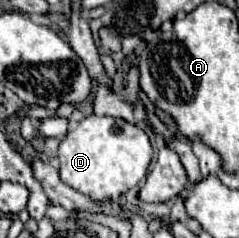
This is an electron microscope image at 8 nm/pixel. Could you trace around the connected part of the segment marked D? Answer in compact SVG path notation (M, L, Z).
M90 114L84 120L80 120L76 128L72 128L68 132L66 140L60 144L58 158L60 158L60 178L62 178L62 182L66 182L74 190L94 198L96 202L104 202L106 198L118 200L120 194L126 194L130 188L134 188L146 176L150 160L152 160L152 144L150 144L148 134L144 132L144 128L138 126L138 124L130 124L126 120L112 118L112 116Z

